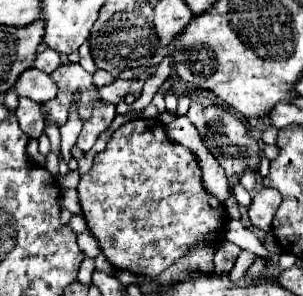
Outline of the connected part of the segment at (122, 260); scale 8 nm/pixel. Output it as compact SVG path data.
M158 118L124 122L104 152L94 156L90 172L78 184L88 230L116 270L158 278L198 242L216 244L224 236L228 212L202 186L202 172L192 150L168 138Z

